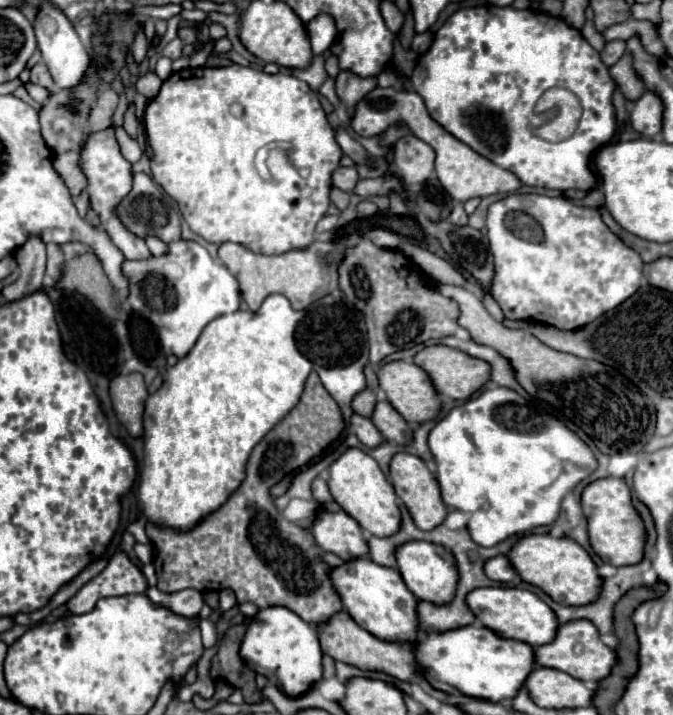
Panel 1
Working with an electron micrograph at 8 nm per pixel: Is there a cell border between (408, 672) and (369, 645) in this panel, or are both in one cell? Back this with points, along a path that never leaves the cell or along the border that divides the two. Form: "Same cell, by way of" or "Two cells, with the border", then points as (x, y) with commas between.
Same cell, by way of (378, 647)

